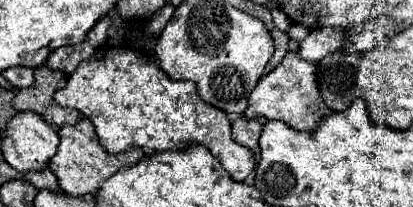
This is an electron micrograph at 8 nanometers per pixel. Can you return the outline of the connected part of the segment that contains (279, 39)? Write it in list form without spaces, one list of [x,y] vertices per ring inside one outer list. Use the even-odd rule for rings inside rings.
[[[272,29],[272,31],[270,31],[270,35],[272,35],[272,39],[274,39],[276,53],[274,53],[274,55],[272,55],[272,59],[270,59],[268,69],[272,69],[276,63],[280,63],[280,61],[282,61],[282,57],[284,57],[284,55],[286,55],[286,51],[288,51],[288,41],[290,41],[288,33],[286,33],[286,31],[280,31],[280,29]]]

